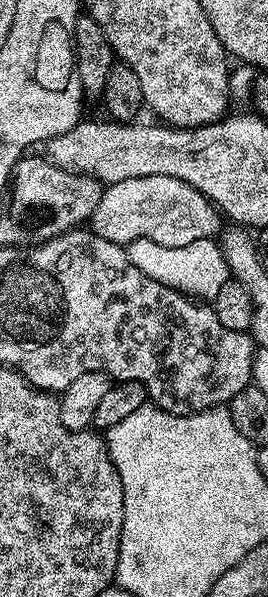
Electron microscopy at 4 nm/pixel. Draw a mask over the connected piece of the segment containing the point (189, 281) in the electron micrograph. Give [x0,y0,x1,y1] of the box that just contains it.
[127,240,231,302]

